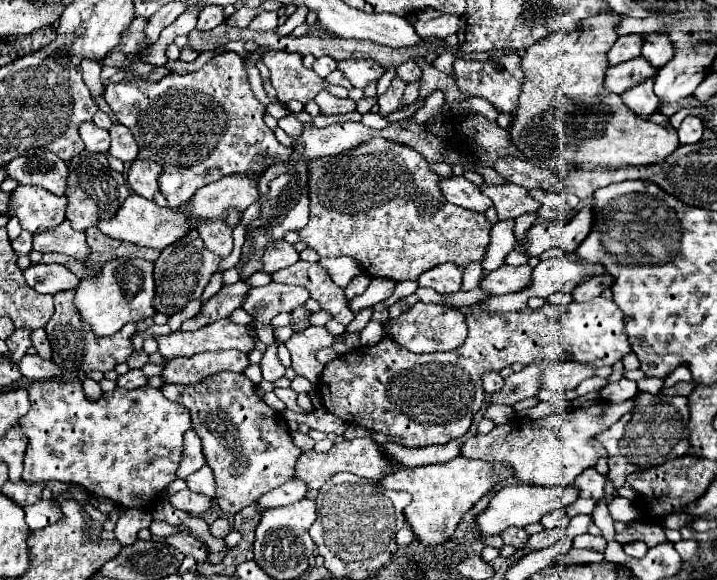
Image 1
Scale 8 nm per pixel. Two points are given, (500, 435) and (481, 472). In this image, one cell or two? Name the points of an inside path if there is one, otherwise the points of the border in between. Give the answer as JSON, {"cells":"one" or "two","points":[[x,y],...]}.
{"cells":"two","points":[[462,455],[468,459],[482,460],[491,464],[510,465],[514,470],[512,481]]}

